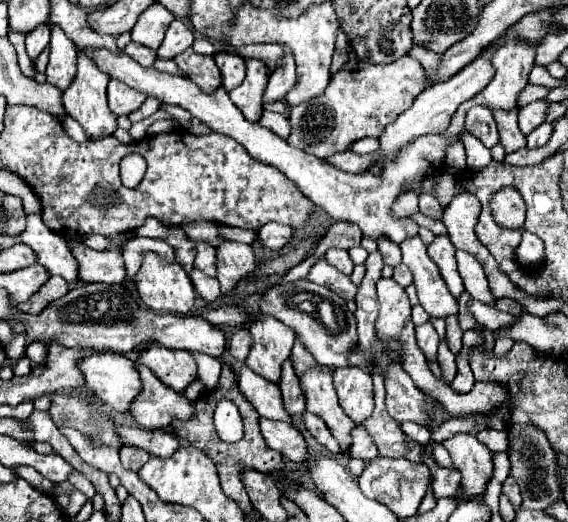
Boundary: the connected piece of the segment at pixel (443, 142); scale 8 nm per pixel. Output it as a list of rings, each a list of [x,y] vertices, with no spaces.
[[[86,50],[86,54],[98,64],[98,68],[102,68],[112,78],[122,80],[124,84],[128,84],[130,88],[134,88],[146,96],[158,98],[162,104],[180,106],[180,108],[188,110],[192,118],[198,118],[202,124],[210,126],[214,132],[226,134],[226,136],[238,140],[254,160],[258,160],[262,164],[270,164],[270,166],[278,168],[280,172],[284,172],[284,176],[288,176],[302,190],[302,194],[306,198],[310,198],[316,206],[326,210],[334,220],[352,222],[352,224],[360,226],[364,236],[374,238],[374,240],[388,238],[394,244],[400,244],[408,236],[418,234],[418,224],[412,222],[410,218],[394,216],[392,204],[398,200],[398,196],[402,192],[406,192],[406,186],[418,184],[426,176],[432,176],[434,164],[438,164],[438,160],[442,160],[442,162],[446,160],[446,148],[460,140],[460,136],[442,136],[442,134],[420,136],[398,154],[398,160],[386,162],[382,176],[374,176],[372,172],[346,174],[346,172],[332,168],[330,164],[322,162],[320,158],[316,158],[312,154],[292,148],[286,140],[278,138],[274,132],[260,126],[258,122],[246,120],[244,114],[232,104],[232,100],[228,98],[228,94],[222,88],[218,88],[212,94],[204,94],[188,78],[158,72],[154,68],[144,68],[138,62],[134,62],[130,56],[126,56],[124,52],[112,54],[108,50],[96,50],[96,52]]]

